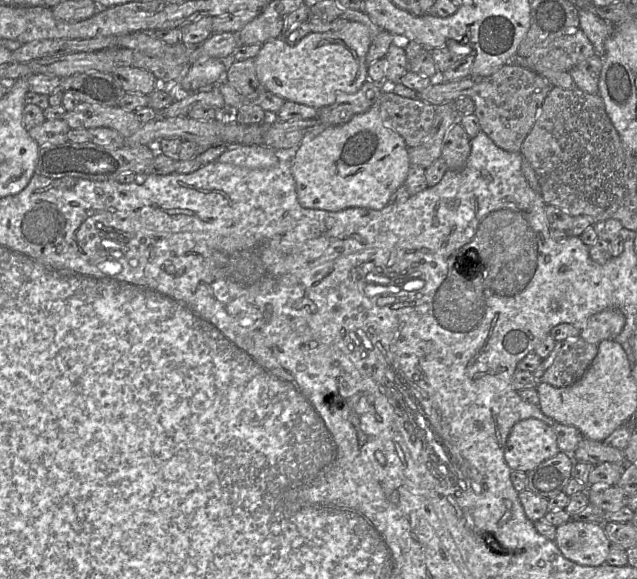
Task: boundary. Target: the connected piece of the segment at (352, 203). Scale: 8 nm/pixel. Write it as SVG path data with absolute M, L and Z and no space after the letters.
M380 99L366 112L348 122L326 128L317 135L306 135L298 145L291 162L299 204L306 209L341 212L347 209L380 210L390 204L392 194L404 184L411 167L409 148L404 139L383 122Z

